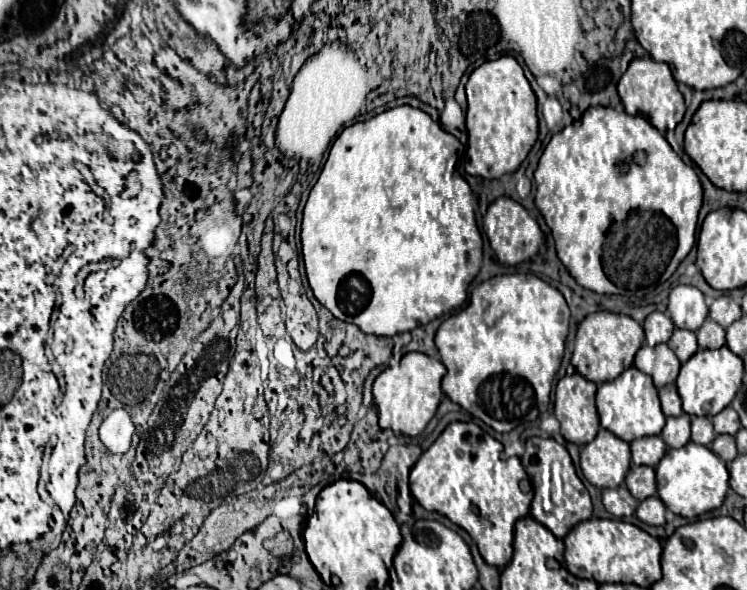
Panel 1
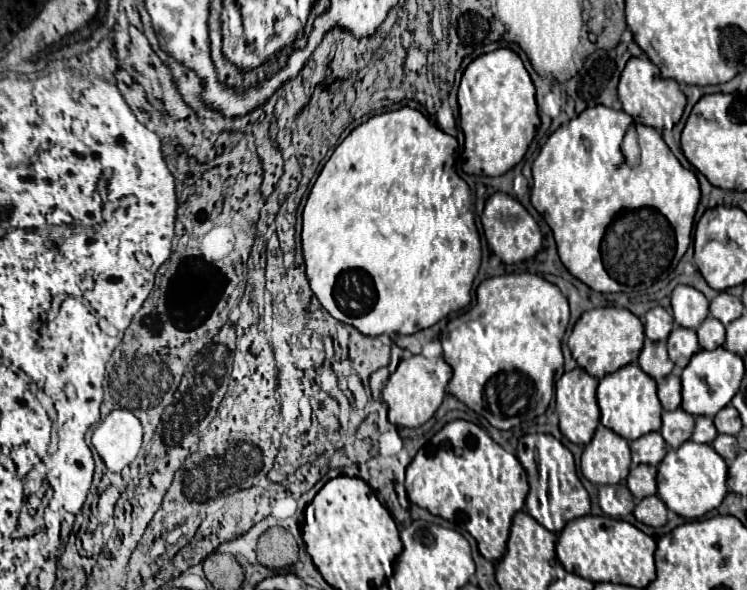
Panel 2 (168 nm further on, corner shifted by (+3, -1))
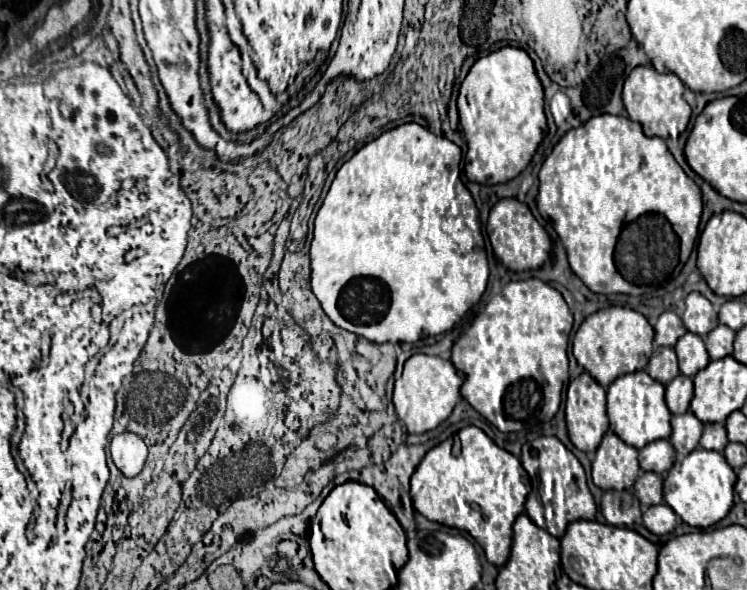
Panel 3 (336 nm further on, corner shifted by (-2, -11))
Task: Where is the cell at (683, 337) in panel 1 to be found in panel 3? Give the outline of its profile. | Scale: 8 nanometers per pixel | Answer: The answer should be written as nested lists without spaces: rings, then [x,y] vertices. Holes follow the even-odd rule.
[[[686,332],[674,346],[676,354],[678,354],[678,362],[680,362],[680,372],[686,376],[694,376],[696,372],[700,372],[702,368],[708,366],[710,356],[706,352],[704,340],[698,334]]]

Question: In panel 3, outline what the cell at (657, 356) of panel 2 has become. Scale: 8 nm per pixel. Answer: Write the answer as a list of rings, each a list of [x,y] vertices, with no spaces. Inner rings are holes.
[[[656,346],[652,358],[650,358],[648,366],[646,366],[646,372],[648,372],[654,380],[658,380],[658,382],[662,382],[662,384],[668,384],[670,380],[674,380],[674,378],[680,374],[674,348],[670,348],[670,346],[668,346],[668,348]]]

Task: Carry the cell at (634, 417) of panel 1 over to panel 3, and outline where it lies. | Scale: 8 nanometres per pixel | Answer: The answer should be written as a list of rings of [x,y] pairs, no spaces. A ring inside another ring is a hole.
[[[644,370],[624,374],[608,386],[608,418],[610,430],[616,432],[626,444],[638,450],[644,448],[648,442],[668,438],[672,432],[670,428],[672,414],[668,412],[664,402],[664,384],[650,378],[648,372]]]

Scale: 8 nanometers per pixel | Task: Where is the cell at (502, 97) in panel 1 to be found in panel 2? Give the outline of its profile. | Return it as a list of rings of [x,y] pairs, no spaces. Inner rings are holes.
[[[499,48],[467,66],[459,84],[459,126],[465,134],[461,166],[465,174],[501,176],[523,160],[539,128],[539,116],[535,86],[513,50]]]

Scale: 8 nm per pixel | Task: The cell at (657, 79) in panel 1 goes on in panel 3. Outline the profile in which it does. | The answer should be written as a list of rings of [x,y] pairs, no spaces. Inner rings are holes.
[[[638,66],[632,70],[628,80],[624,82],[622,100],[624,100],[624,108],[628,110],[628,116],[642,126],[646,136],[658,136],[658,138],[666,140],[666,138],[678,138],[688,126],[690,106],[684,100],[684,90],[686,90],[686,86],[682,84],[682,80],[676,74],[672,74],[672,72],[660,74],[652,66]]]

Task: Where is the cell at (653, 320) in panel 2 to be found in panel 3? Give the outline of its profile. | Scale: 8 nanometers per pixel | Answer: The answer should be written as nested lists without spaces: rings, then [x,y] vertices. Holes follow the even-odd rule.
[[[672,310],[660,314],[654,330],[656,330],[654,342],[656,342],[658,346],[674,346],[676,340],[678,340],[680,336],[684,336],[684,332],[688,332],[688,330],[684,328],[682,318],[680,318],[676,312],[672,312]]]

